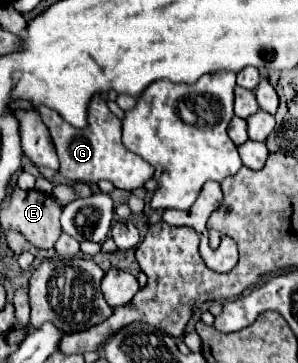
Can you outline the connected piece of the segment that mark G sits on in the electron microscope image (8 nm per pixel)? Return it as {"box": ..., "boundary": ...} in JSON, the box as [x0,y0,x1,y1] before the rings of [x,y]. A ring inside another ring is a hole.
{"box":[40,95,152,191],"boundary":[[[98,95],[90,101],[88,107],[88,127],[76,129],[68,125],[58,113],[52,113],[52,109],[40,109],[40,117],[50,129],[58,159],[60,159],[60,175],[68,181],[82,181],[82,183],[98,183],[100,179],[112,181],[118,189],[134,191],[136,187],[142,187],[152,177],[152,165],[146,163],[136,153],[128,151],[120,137],[122,137],[122,123],[120,119],[108,109],[106,101]]]}

